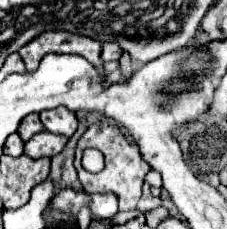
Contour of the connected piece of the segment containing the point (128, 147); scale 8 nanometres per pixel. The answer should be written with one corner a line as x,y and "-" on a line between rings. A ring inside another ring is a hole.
96,122
96,124
88,126
88,130
84,132
84,136
78,140
74,166
78,170
78,178
82,182
82,188
88,188
88,192
112,192
112,194
116,194
118,196
118,210
120,212
124,212
124,210
136,210
138,208
144,176
148,174
150,166
142,160
142,156
138,152
138,146
134,142
128,142
124,138
124,134
116,126
106,124
106,122
-
86,148
96,148
96,150
100,150
104,154
106,166
104,166
102,172
90,174
90,172
86,172
82,168
80,162
82,162
82,152

